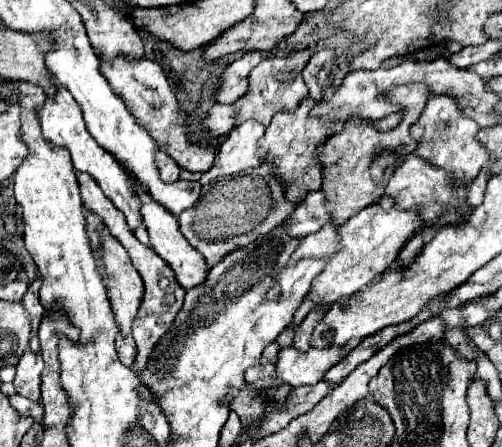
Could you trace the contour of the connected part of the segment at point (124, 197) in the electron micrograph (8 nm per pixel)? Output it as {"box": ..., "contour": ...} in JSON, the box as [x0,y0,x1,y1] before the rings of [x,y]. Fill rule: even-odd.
{"box":[38,86,142,230],"contour":[[[58,86],[58,92],[54,98],[48,98],[38,114],[40,122],[42,122],[42,134],[46,140],[52,140],[58,146],[68,148],[70,156],[72,156],[72,164],[78,172],[86,172],[90,174],[96,184],[102,188],[102,192],[106,194],[108,200],[112,200],[112,204],[126,216],[126,224],[130,226],[130,230],[136,230],[142,224],[142,214],[140,214],[140,198],[134,192],[132,180],[130,176],[124,172],[124,168],[114,160],[112,154],[108,154],[104,148],[100,148],[96,144],[96,140],[90,136],[90,132],[84,126],[84,118],[82,118],[82,110],[76,104],[74,96],[64,88]]]}

